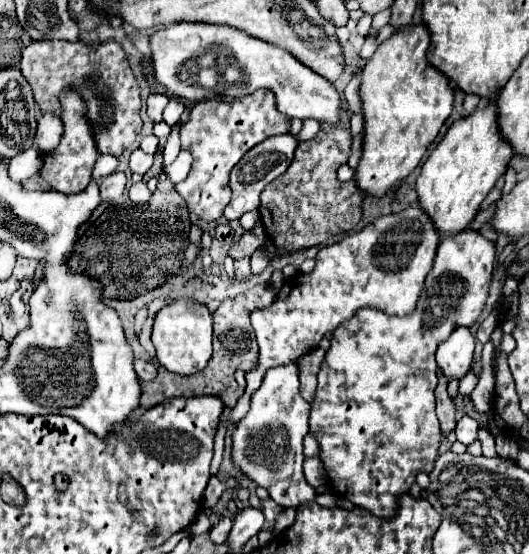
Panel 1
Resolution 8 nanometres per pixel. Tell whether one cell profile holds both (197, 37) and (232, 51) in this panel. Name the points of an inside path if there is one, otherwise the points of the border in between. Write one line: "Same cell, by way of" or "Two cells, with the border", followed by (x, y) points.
Same cell, by way of (201, 50)

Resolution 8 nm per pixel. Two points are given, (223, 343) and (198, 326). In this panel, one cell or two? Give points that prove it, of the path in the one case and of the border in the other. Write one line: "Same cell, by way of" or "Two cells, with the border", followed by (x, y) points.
Two cells, with the border (157, 365), (165, 367), (176, 375), (190, 376), (201, 373), (208, 366), (213, 353), (213, 314)

